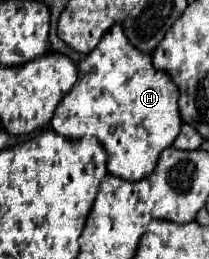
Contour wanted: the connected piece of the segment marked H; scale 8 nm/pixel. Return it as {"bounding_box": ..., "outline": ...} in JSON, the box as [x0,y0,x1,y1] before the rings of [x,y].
{"bounding_box":[50,25,180,181],"outline":[[[114,25],[78,65],[78,81],[60,101],[50,121],[50,129],[66,139],[96,137],[106,155],[108,171],[126,181],[148,177],[160,153],[172,145],[180,133],[178,113],[180,91],[174,81],[152,67],[152,57],[128,43],[120,25]]]}

